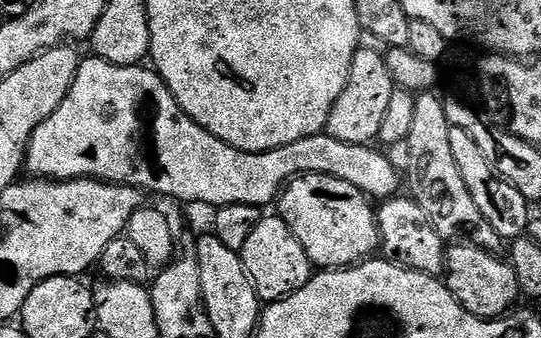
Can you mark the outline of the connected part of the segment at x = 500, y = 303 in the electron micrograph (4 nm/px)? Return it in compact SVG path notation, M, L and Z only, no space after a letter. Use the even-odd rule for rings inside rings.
M471 243L447 246L444 282L458 304L481 319L502 318L520 299L516 269L512 269L512 265L501 254L485 251Z

